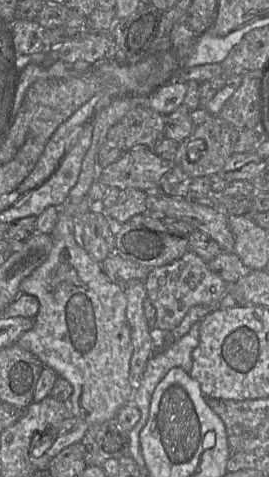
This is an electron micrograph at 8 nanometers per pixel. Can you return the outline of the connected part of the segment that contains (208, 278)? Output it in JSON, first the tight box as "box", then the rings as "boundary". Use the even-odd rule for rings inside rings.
{"box":[144,251,228,334],"boundary":[[[188,251],[170,264],[150,269],[144,286],[147,299],[151,301],[156,310],[154,330],[156,334],[169,332],[176,328],[194,306],[217,307],[220,299],[227,292],[228,284],[210,271],[207,262],[192,251]]]}

